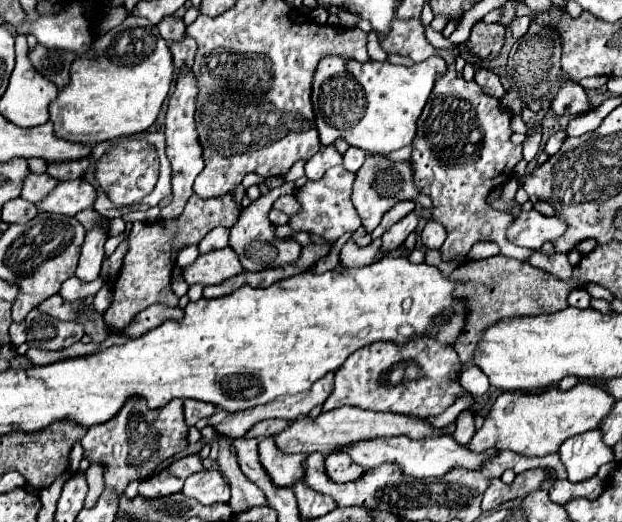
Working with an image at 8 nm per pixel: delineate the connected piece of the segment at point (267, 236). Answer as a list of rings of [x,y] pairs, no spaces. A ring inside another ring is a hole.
[[[284,182],[280,188],[262,194],[256,202],[252,202],[248,208],[240,210],[238,222],[230,228],[230,246],[236,250],[236,254],[240,256],[240,262],[246,270],[250,272],[260,272],[264,268],[278,268],[278,266],[286,266],[286,264],[294,264],[300,254],[302,254],[302,246],[292,240],[292,238],[276,238],[274,236],[274,226],[268,220],[268,210],[272,208],[274,200],[282,194],[294,194],[296,188],[292,182]]]

